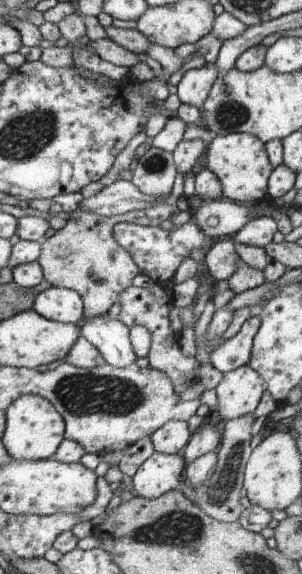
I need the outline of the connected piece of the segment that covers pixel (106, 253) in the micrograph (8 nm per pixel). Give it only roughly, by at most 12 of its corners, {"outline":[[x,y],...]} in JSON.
{"outline":[[175,205],[107,217],[78,207],[41,245],[51,285],[106,314],[140,272],[113,226],[158,227]]}

